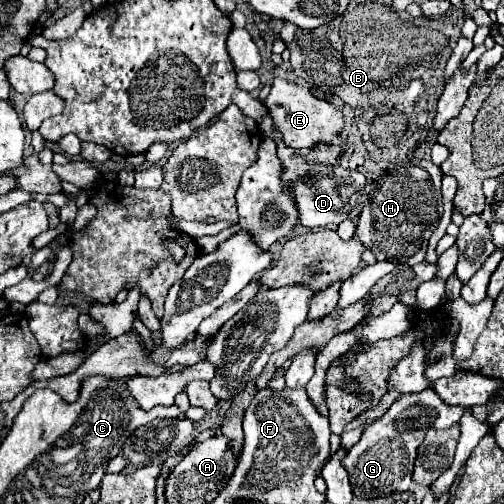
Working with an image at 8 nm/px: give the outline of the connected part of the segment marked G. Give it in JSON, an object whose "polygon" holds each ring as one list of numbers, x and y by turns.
{"polygon":[[431,387,415,395,403,395,399,401,395,401,381,419,363,431,359,443,341,461,349,473,355,497,373,499,407,491,411,485,417,447,421,445,425,433,429,429,445,429,455,425,465,411,467,407,441,405,441,399,433,393]]}

